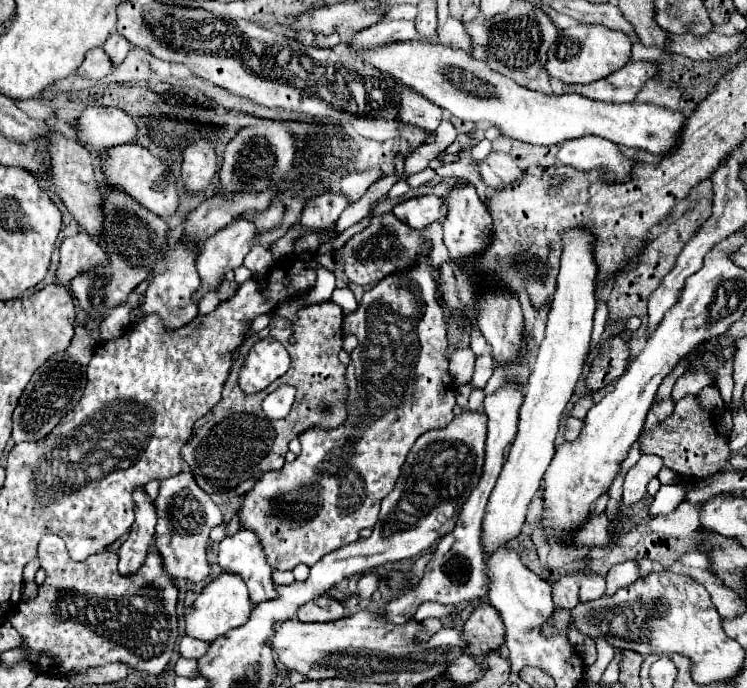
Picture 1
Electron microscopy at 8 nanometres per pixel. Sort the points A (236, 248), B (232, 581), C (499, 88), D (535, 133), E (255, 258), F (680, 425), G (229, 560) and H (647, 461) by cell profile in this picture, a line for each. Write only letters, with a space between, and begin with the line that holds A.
A
B
C D
E
F
G
H

